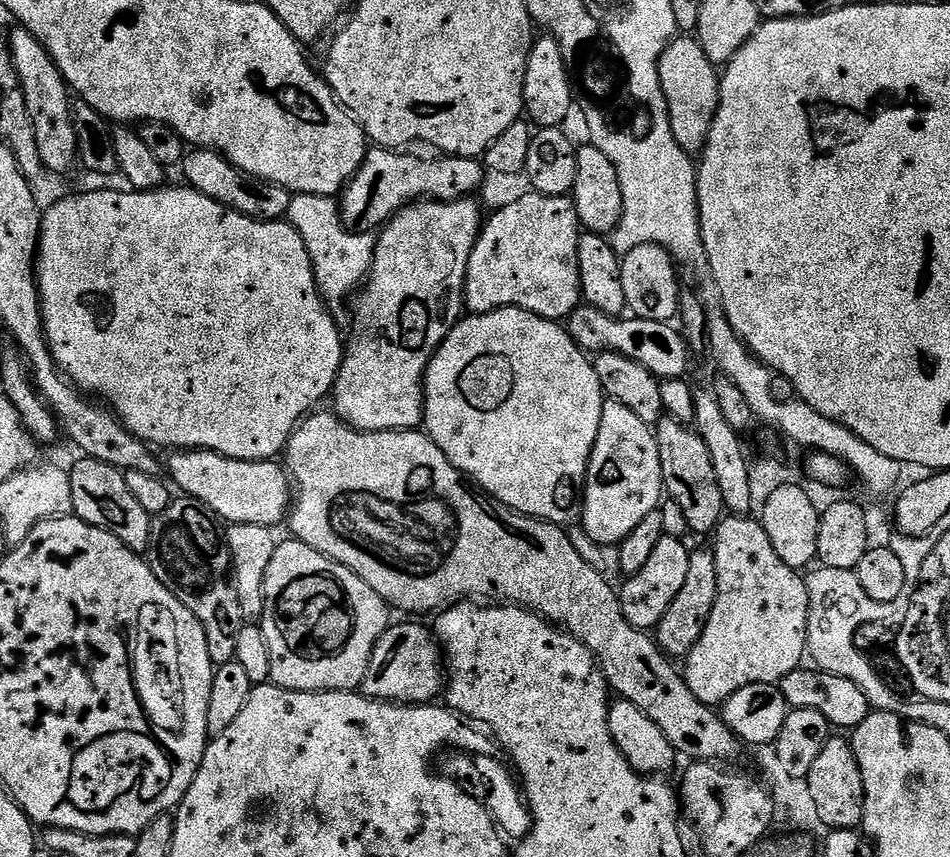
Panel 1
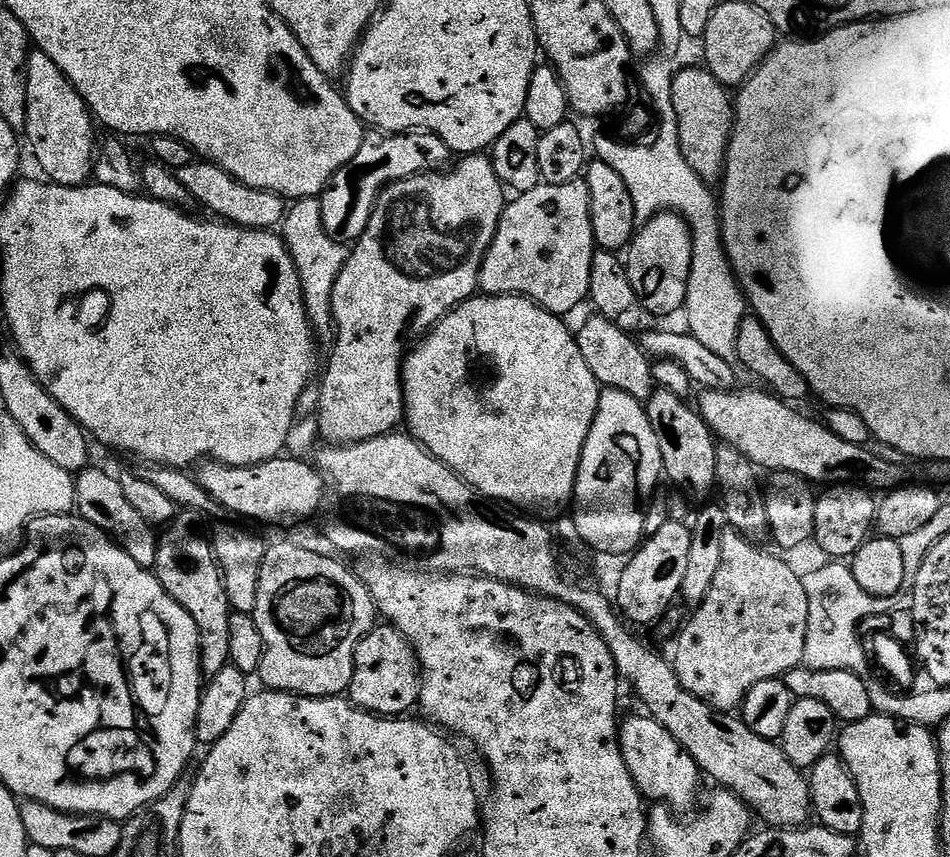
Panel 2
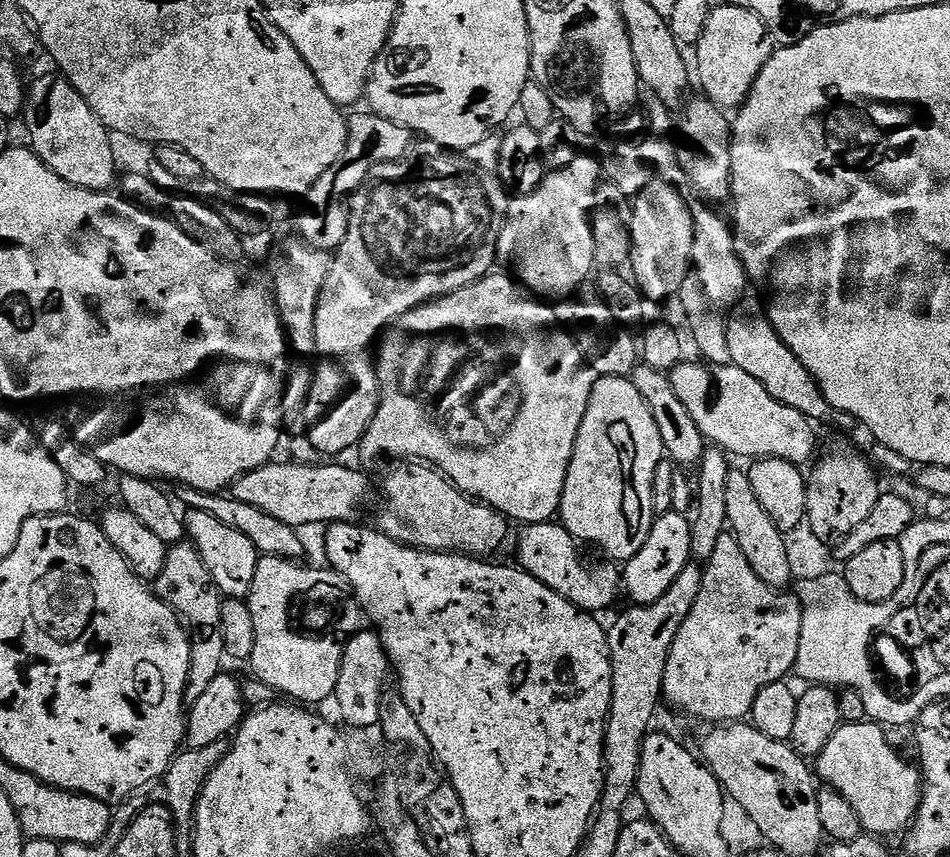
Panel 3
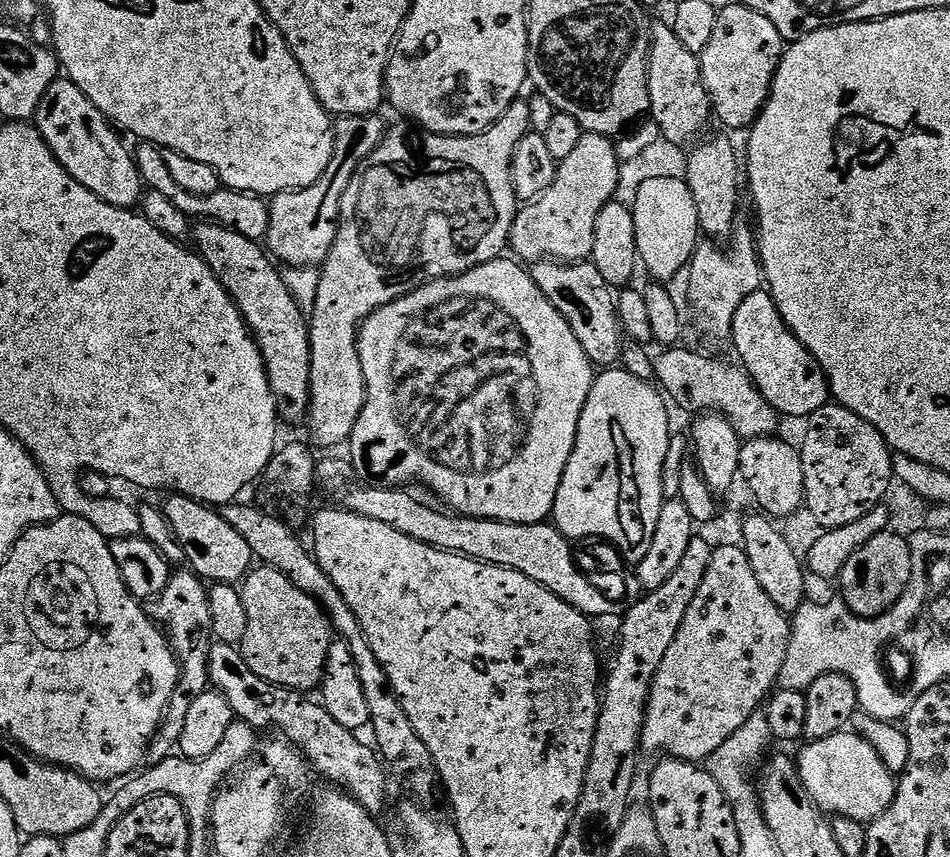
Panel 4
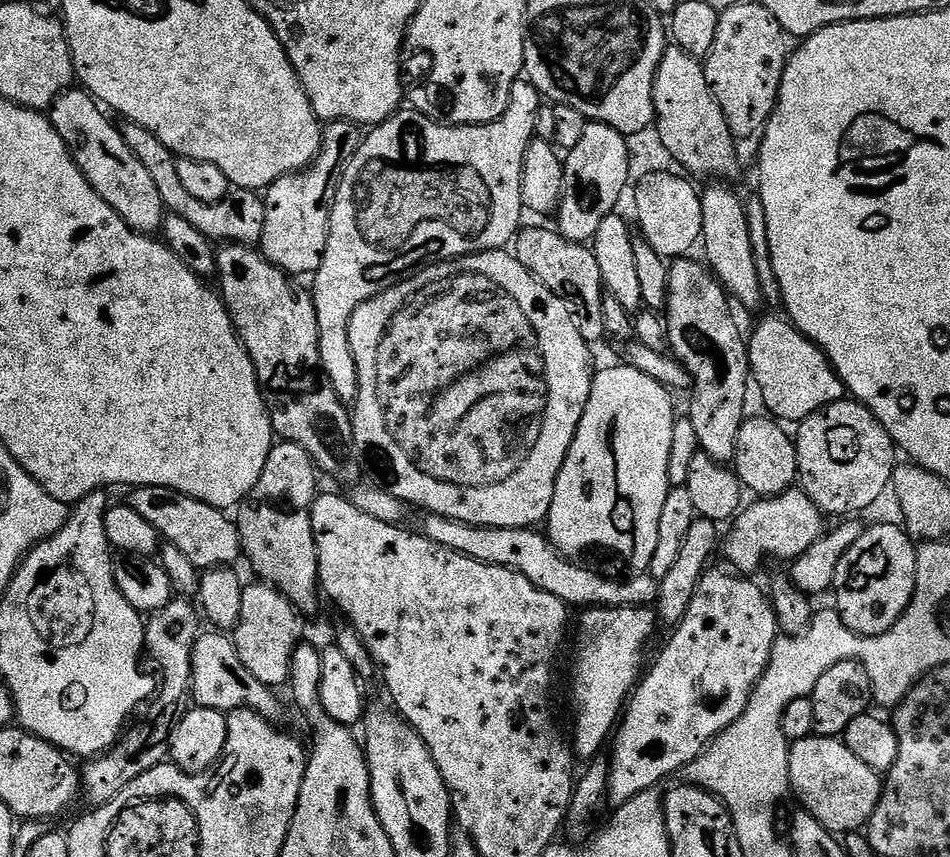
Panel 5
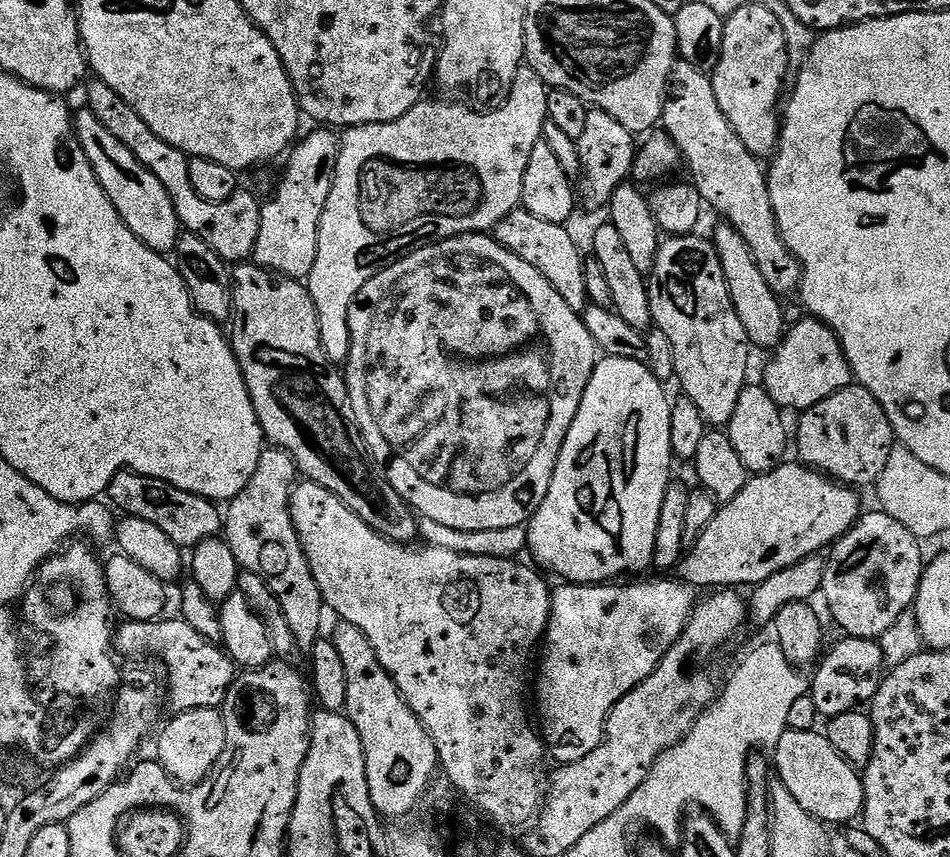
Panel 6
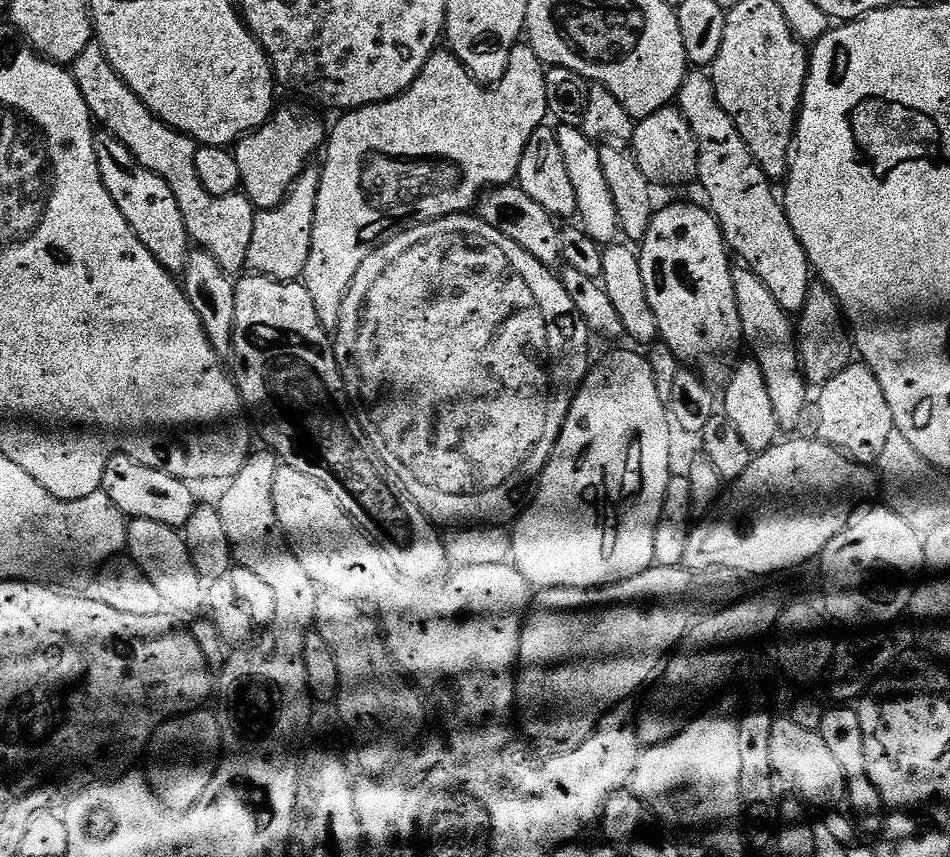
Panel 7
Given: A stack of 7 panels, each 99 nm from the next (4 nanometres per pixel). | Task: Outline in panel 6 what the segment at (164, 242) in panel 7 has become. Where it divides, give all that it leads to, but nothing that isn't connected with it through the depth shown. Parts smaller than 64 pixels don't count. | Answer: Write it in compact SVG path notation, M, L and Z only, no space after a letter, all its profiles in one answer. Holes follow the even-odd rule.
M77 111L74 127L102 190L110 198L112 208L118 210L122 222L126 222L126 226L150 250L161 254L175 253L182 225L166 186L162 186L162 182L158 182L158 178L154 178L154 174L150 174L150 170L146 170L146 166L142 166L142 162L138 162L138 158L134 158L134 154L130 154L130 150L126 150L126 146L122 146L122 142L118 142L118 138L114 138L92 112Z

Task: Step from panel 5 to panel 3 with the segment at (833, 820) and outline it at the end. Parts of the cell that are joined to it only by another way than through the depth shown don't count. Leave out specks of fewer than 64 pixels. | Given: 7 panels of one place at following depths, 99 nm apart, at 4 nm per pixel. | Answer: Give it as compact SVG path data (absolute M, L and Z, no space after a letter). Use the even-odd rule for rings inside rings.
M841 723L834 738L826 742L826 750L814 760L815 775L850 802L861 820L863 831L881 838L907 833L920 809L922 791L919 767L913 761L911 764L903 760L887 735L889 733L879 724Z

